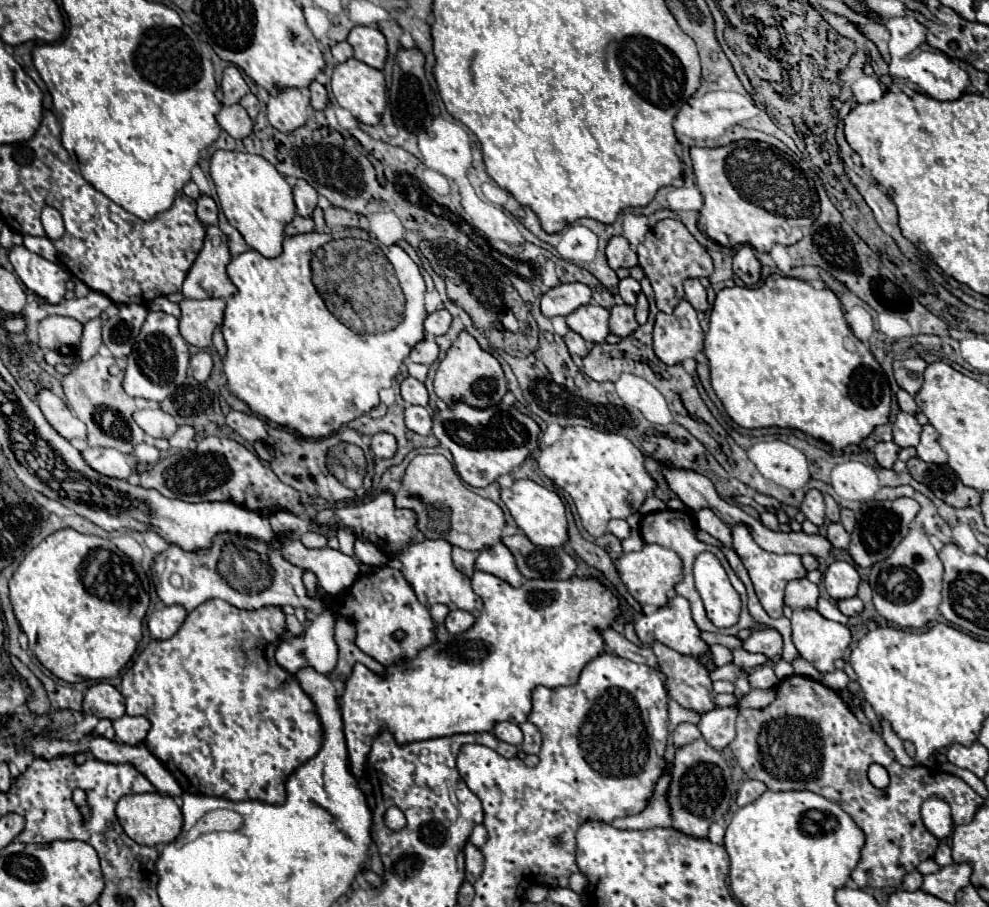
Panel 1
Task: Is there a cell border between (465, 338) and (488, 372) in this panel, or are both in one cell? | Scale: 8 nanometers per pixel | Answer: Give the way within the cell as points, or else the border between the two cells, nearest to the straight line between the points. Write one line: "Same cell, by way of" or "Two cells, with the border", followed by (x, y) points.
Same cell, by way of (478, 371)

